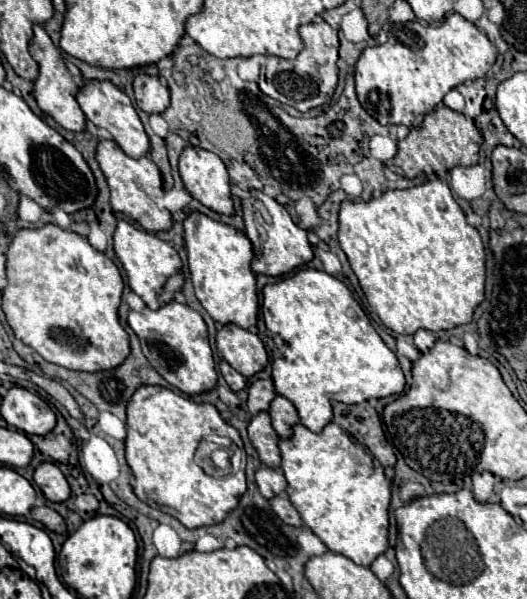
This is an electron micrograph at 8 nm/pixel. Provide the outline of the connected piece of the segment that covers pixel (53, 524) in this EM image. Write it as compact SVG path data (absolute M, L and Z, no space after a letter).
M46 505L34 507L34 509L30 511L30 515L32 515L32 519L40 521L40 523L42 523L46 529L50 529L50 531L56 531L56 533L64 533L64 531L66 531L66 521L62 519L62 515L56 513L54 509L46 507Z

